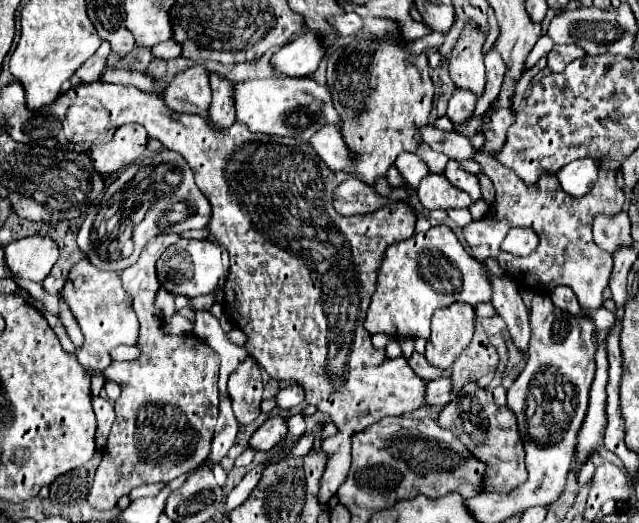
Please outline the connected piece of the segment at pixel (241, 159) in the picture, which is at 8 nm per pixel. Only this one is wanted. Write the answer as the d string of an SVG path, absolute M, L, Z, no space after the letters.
M100 81L86 85L84 91L82 83L62 93L70 97L70 103L60 97L48 109L40 107L40 111L32 115L28 121L28 145L72 151L78 143L104 141L110 139L118 127L138 123L146 127L148 137L158 139L166 149L172 149L186 159L194 171L196 185L212 203L212 223L208 225L208 231L230 253L230 269L224 283L224 311L248 337L244 347L270 377L304 383L306 401L328 413L338 427L336 435L322 441L322 449L330 455L324 479L320 481L320 503L326 503L348 477L352 433L378 423L386 415L410 413L424 403L426 383L408 367L404 357L388 359L384 349L374 349L370 333L362 323L376 289L376 275L384 249L414 235L416 215L406 203L394 203L372 215L344 217L336 213L332 193L348 173L328 171L328 165L308 143L300 143L292 137L252 133L244 123L216 129L202 115L176 115L174 111L168 111L160 95L142 93L132 85L108 85Z

